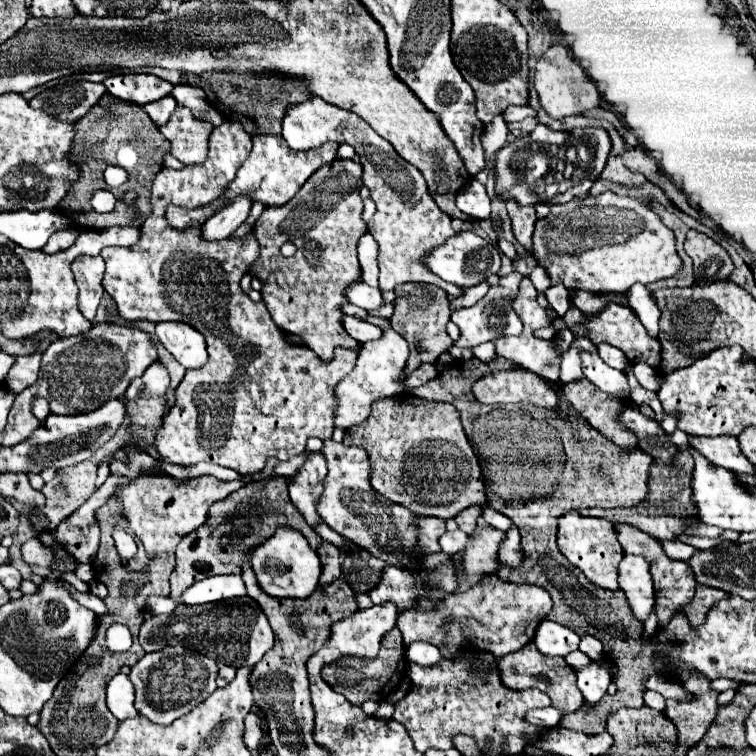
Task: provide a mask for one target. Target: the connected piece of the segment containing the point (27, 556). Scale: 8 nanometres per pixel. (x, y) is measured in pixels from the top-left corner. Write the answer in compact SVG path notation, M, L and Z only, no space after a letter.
M28 539L22 545L22 559L28 565L36 565L36 567L52 567L54 565L54 553L52 549L48 549L40 539Z

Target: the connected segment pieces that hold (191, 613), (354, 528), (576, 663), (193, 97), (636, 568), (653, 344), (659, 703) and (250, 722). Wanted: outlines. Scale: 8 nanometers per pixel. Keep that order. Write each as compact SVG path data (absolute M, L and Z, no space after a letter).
M234 597L218 603L176 609L172 615L156 615L146 619L140 629L140 645L144 651L160 651L166 645L182 645L212 657L220 665L254 667L274 645L274 633L264 611L252 597Z
M332 439L324 441L322 449L328 461L328 475L324 479L324 497L320 497L320 505L316 511L322 521L330 525L336 533L350 539L354 545L360 545L372 555L384 559L384 553L392 553L400 565L410 567L410 559L414 557L414 519L416 515L384 497L380 497L370 487L370 463L368 455L362 447L346 447Z
M572 651L572 653L566 655L564 659L566 659L566 663L568 663L570 667L586 667L586 665L592 663L592 659L586 657L586 653L582 653L582 651Z
M180 83L180 85L174 87L172 97L178 101L178 105L184 105L184 107L192 109L192 113L194 113L196 117L202 115L206 121L214 123L214 127L221 125L224 121L218 111L210 105L205 92L202 91L200 87Z
M624 555L620 561L620 589L628 597L632 613L644 623L655 605L655 591L648 563L638 555Z
M570 303L570 309L564 317L564 323L568 329L574 329L574 327L586 327L588 331L588 337L592 343L600 345L600 343L608 343L612 347L618 347L630 363L648 363L650 367L656 367L660 369L662 367L662 345L656 337L650 337L650 333L646 331L646 327L642 325L642 321L638 319L638 315L626 307L626 305L606 305L600 313L596 313L596 317L584 317L584 313L580 313L572 303Z
M652 690L645 691L643 696L644 704L660 713L664 713L666 709L666 700L660 694Z
M248 713L246 717L246 733L244 733L244 743L248 745L248 749L256 749L260 747L262 739L264 739L264 729L260 729L260 719L256 717L256 713Z

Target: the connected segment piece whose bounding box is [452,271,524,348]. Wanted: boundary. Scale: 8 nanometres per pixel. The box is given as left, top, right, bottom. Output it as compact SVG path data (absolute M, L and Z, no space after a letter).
M512 271L506 277L500 277L496 281L496 285L490 287L488 295L480 303L476 303L472 307L462 307L462 309L452 311L452 321L460 327L460 333L462 333L462 337L454 342L455 346L473 348L480 343L484 343L484 341L494 341L500 335L518 335L522 331L522 321L516 317L516 313L510 307L510 299L516 297L522 277L524 277L522 273Z

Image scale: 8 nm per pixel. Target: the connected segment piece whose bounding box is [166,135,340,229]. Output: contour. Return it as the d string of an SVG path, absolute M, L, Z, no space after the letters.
M254 135L252 137L254 141L254 149L250 151L248 159L244 161L244 165L240 167L236 179L232 181L232 185L228 187L226 195L218 201L214 201L212 205L208 207L202 207L202 209L194 209L194 211L188 211L188 209L182 209L182 207L174 207L174 205L168 205L166 209L166 217L168 217L168 223L176 229L184 229L190 221L206 221L208 217L212 217L218 209L222 209L224 205L230 203L230 199L238 197L238 195L250 195L252 201L262 201L266 207L272 207L272 205L284 205L286 201L290 201L298 191L300 187L306 183L306 179L324 163L332 163L336 161L336 153L338 153L338 147L340 143L324 143L316 149L308 149L308 151L294 151L286 145L286 141L280 137L280 135Z

